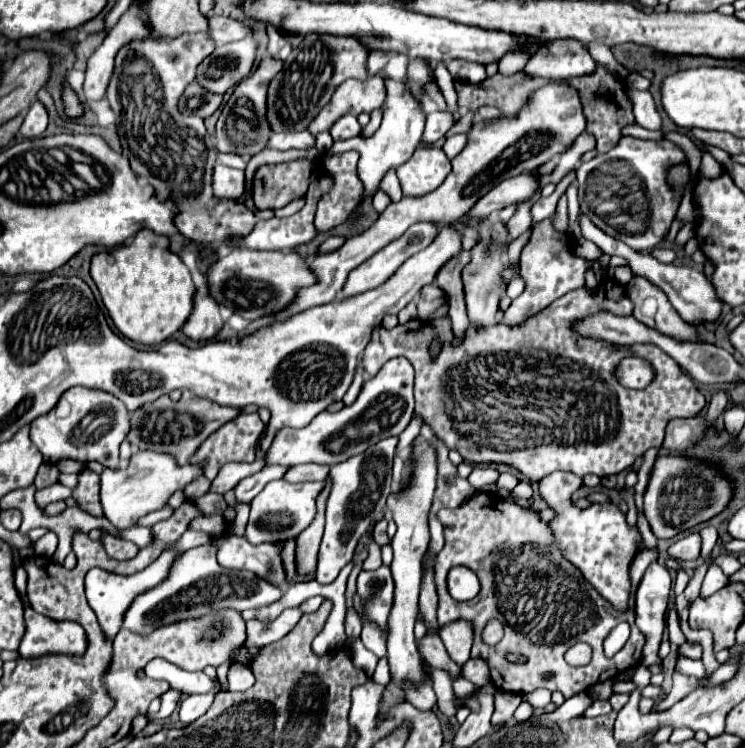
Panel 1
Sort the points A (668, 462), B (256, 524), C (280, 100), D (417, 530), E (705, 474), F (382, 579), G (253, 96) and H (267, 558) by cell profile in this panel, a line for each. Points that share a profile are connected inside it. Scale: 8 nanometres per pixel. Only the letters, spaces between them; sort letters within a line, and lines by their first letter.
A E
B
C
D
F
G
H

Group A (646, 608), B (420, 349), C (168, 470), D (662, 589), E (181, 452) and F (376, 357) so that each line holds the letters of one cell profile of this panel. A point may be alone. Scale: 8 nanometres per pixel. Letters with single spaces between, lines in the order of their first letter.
A D
B F
C
E

